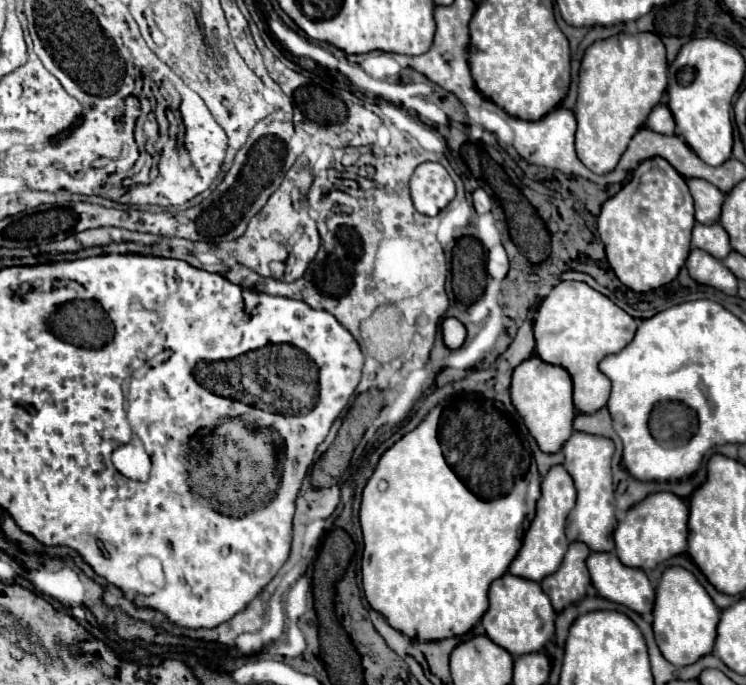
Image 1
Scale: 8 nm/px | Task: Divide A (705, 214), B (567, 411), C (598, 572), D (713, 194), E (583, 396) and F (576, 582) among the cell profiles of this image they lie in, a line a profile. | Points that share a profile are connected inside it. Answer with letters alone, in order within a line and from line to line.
A D
B
C
E
F

